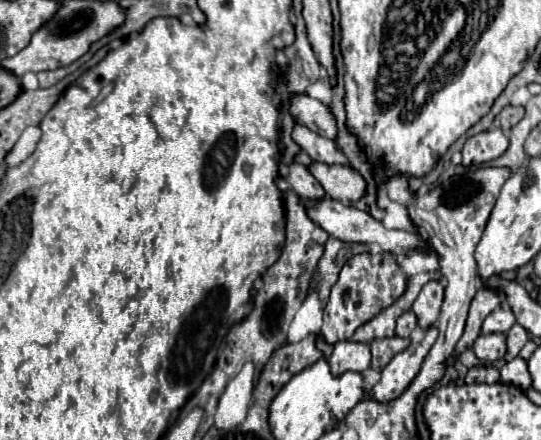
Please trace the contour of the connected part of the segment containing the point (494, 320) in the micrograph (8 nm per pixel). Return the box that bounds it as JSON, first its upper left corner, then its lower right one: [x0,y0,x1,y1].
[481,304,515,334]

